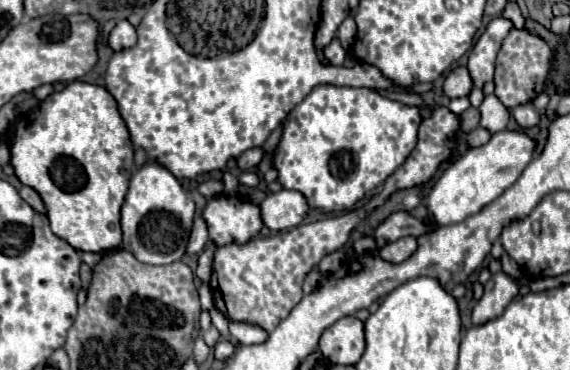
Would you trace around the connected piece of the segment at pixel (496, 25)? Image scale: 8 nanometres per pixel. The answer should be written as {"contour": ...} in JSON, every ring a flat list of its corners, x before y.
{"contour":[[497,16,489,22,485,32,477,40,477,44,473,46,469,60,467,60,467,70,471,74,475,88,483,88,485,82,493,80,497,50,501,48,501,42,509,34,511,28,513,28,513,24,509,20]]}

